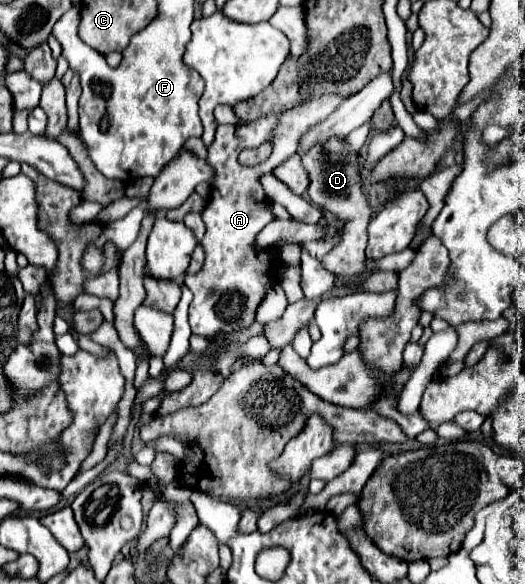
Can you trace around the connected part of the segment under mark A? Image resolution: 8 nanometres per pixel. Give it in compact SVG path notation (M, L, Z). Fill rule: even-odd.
M329 94L283 114L269 114L247 126L217 126L215 140L207 148L207 162L215 176L211 182L209 202L201 214L207 226L201 240L205 262L197 274L183 278L185 286L193 292L193 302L189 306L189 324L193 334L213 342L217 336L241 332L257 322L257 308L275 282L273 268L279 260L277 250L257 246L257 234L275 220L273 206L265 198L265 190L261 190L261 174L273 172L281 162L293 156L297 152L299 138L321 118L327 118L341 102L343 98ZM265 142L271 142L273 146L273 152L265 162L253 168L237 162L241 150L257 148Z

